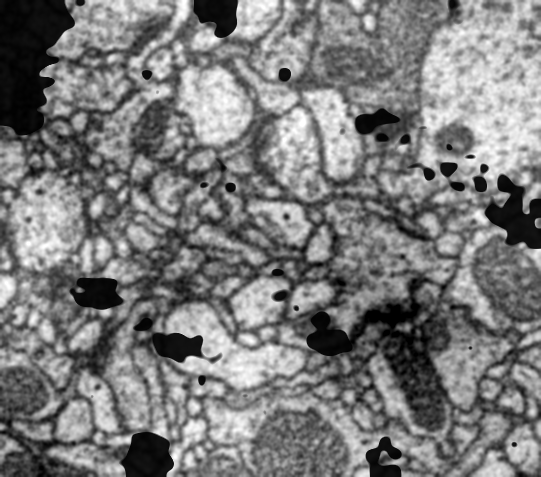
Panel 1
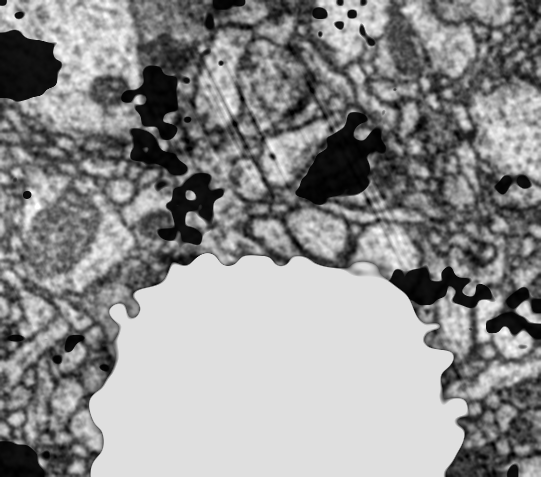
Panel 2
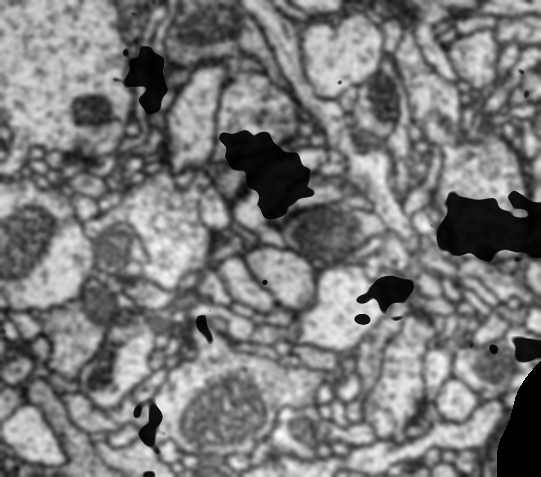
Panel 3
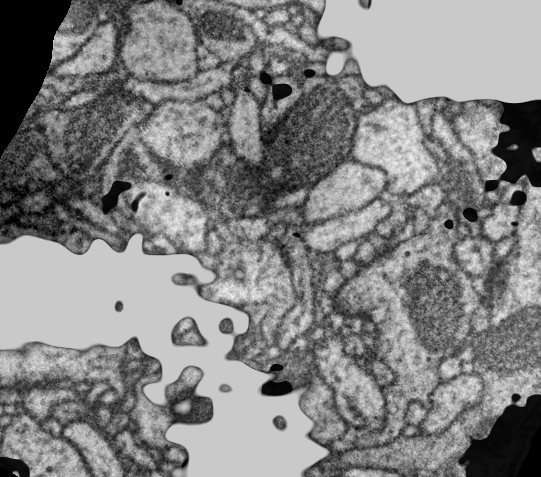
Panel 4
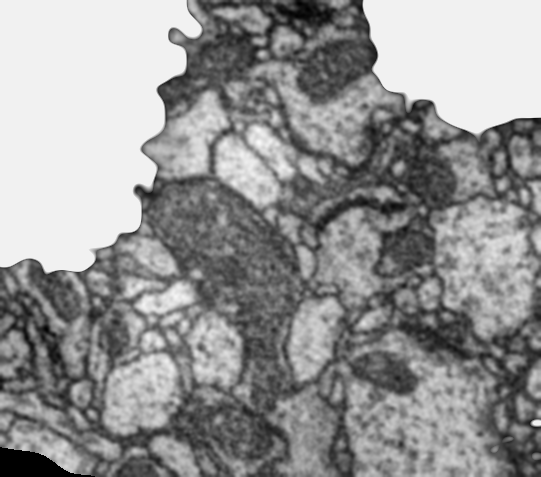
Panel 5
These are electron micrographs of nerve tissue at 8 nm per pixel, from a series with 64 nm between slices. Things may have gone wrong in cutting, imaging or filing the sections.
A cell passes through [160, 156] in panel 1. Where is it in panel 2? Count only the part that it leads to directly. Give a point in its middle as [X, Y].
[401, 58]

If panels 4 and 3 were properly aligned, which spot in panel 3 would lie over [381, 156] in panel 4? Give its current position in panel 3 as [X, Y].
[335, 298]

